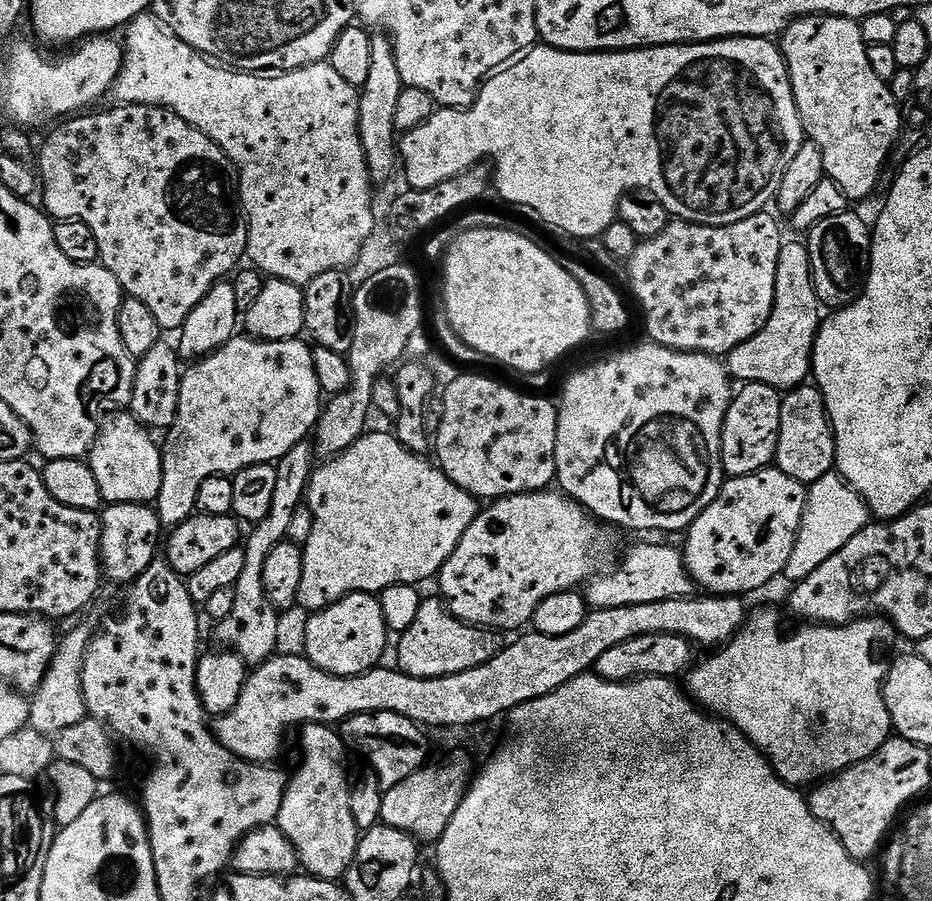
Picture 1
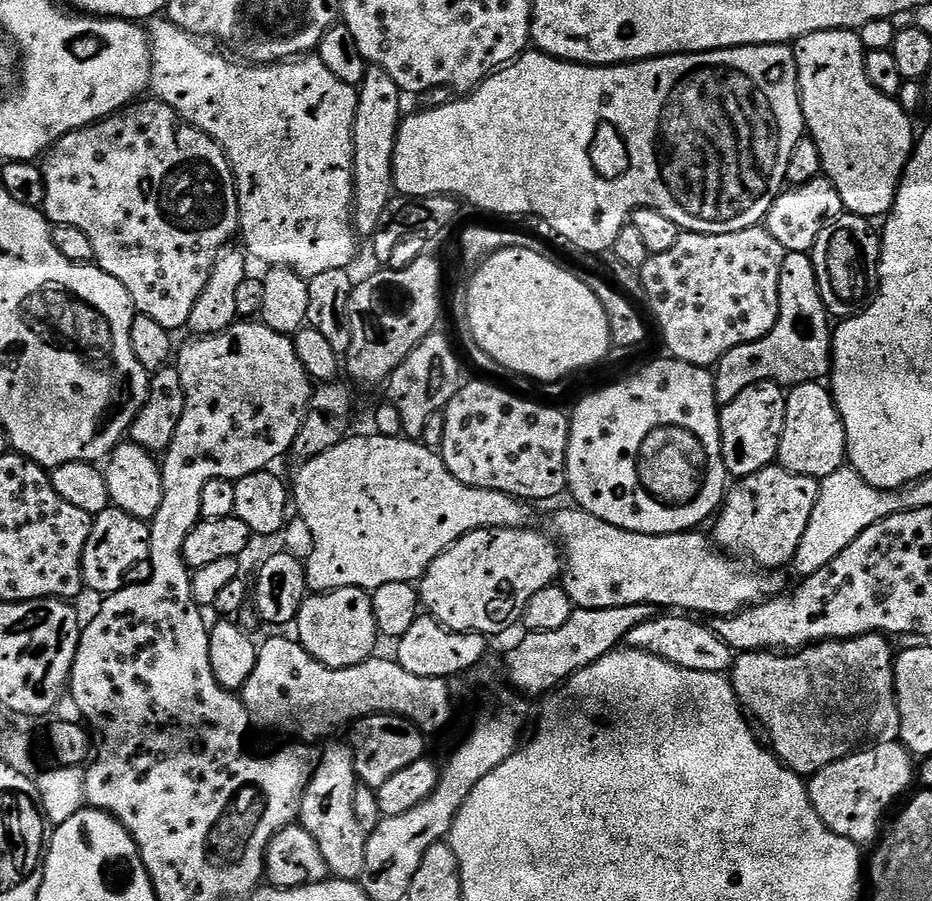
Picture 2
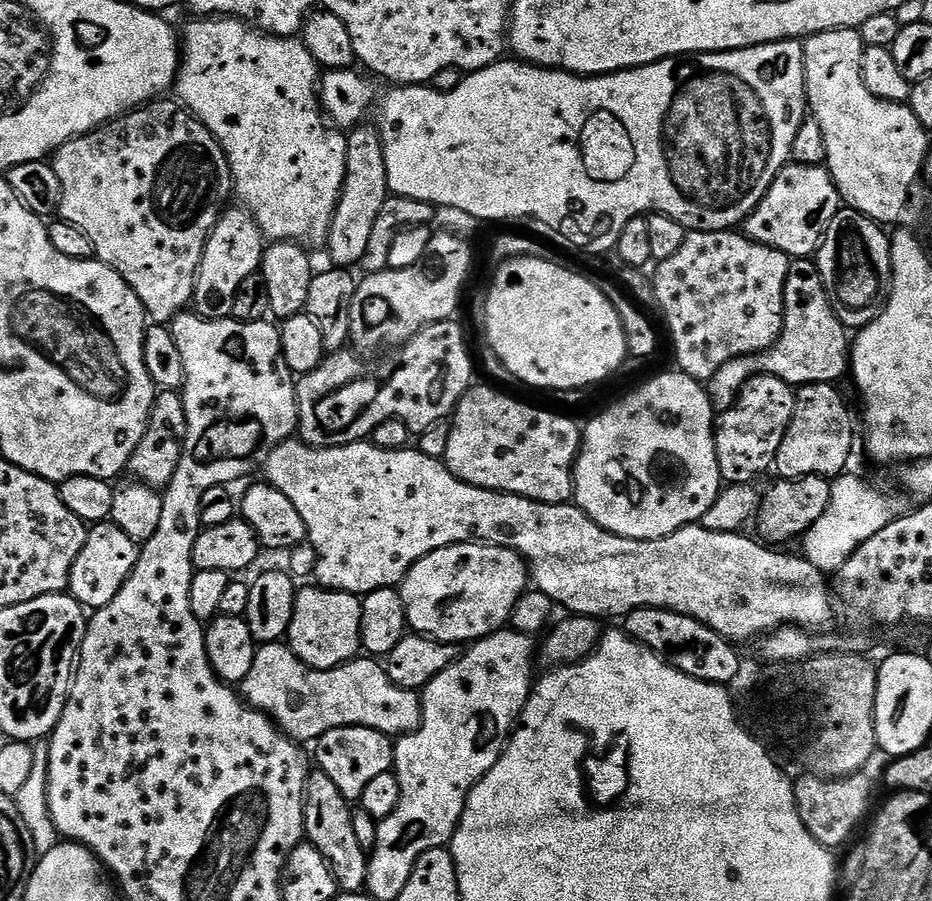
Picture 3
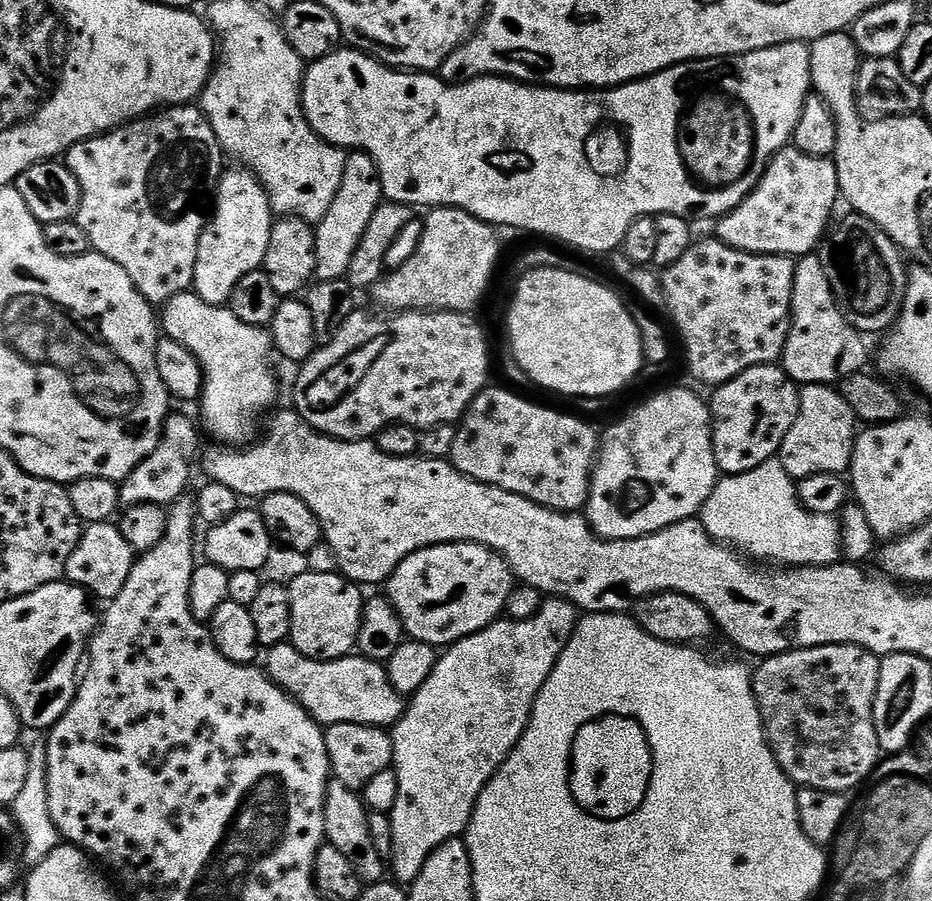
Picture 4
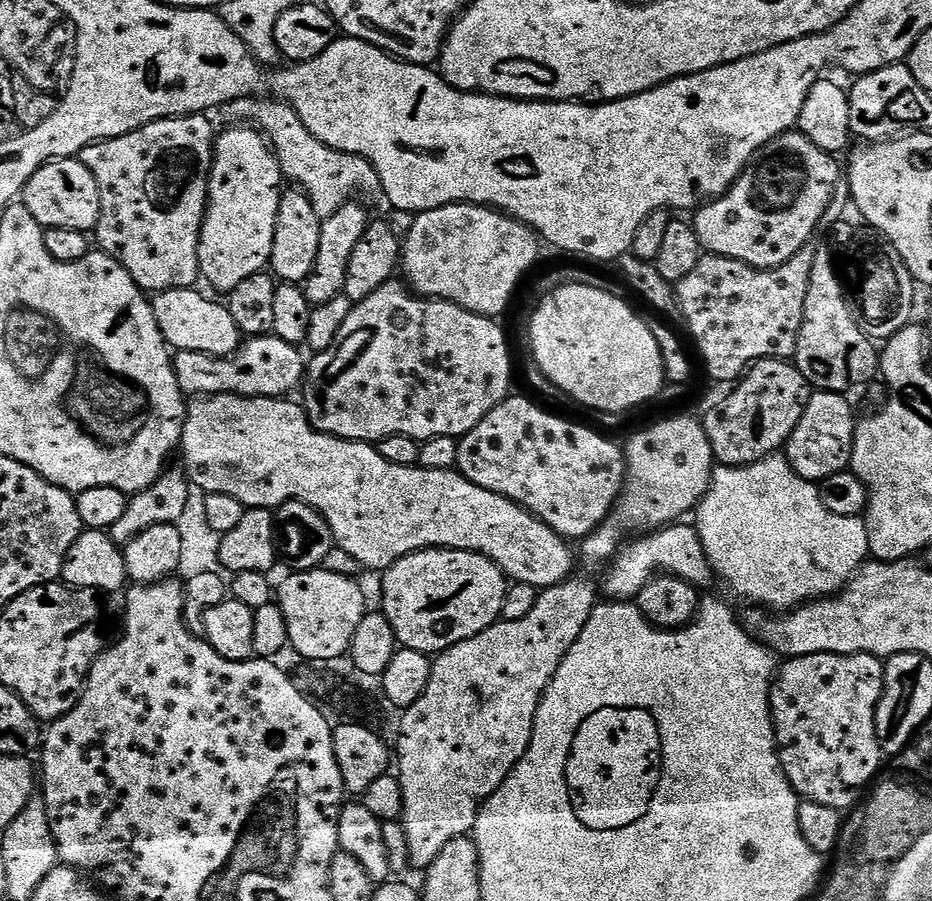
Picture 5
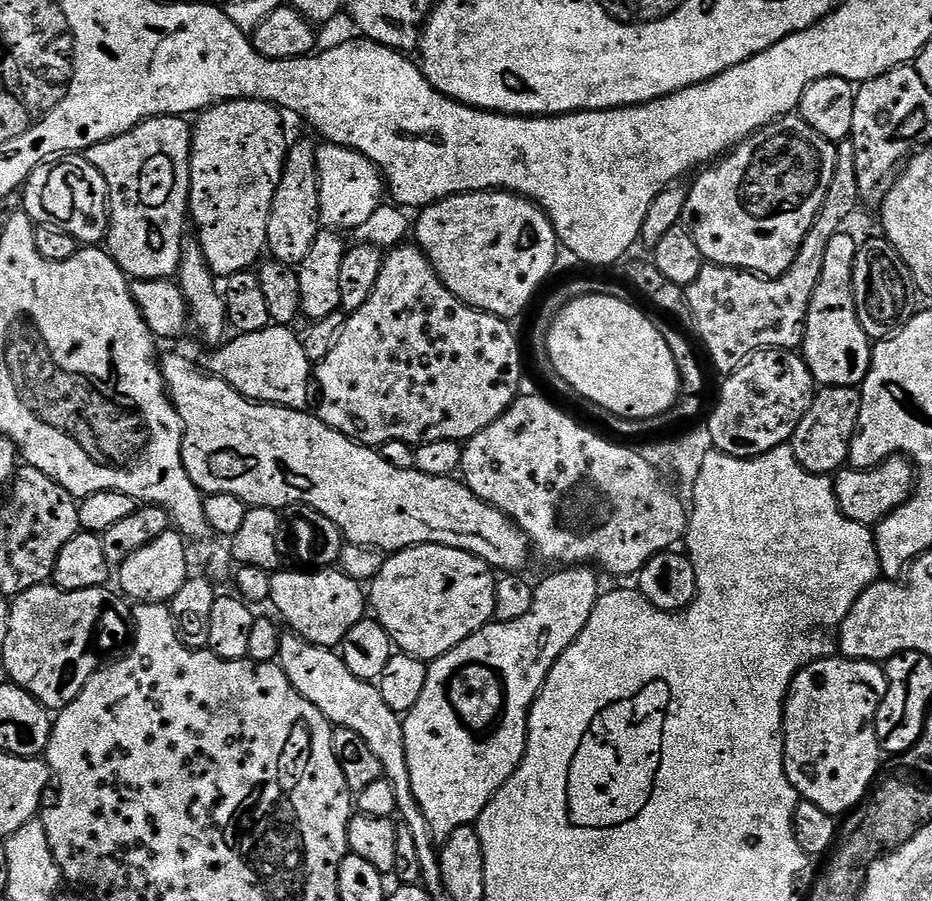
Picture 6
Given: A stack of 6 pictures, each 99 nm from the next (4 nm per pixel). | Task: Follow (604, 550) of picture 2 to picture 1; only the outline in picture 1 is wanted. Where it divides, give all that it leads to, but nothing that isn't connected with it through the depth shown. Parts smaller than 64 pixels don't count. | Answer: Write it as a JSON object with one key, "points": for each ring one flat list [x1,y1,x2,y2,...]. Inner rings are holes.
{"points":[[636,544,622,560,623,556,611,570,587,581,582,595,589,609,638,606,642,602,677,600,679,596,693,595,692,578,686,570,684,553,679,547,671,548,668,544]]}

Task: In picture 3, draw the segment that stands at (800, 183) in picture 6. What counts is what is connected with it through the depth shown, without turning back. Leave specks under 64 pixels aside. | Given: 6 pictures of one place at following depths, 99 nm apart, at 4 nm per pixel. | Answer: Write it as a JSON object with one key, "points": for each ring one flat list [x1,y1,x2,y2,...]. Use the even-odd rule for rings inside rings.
{"points":[[789,162,774,178,770,190,742,225,745,236,784,253,789,258,808,258,820,247,826,230,839,214,842,201,827,167]]}

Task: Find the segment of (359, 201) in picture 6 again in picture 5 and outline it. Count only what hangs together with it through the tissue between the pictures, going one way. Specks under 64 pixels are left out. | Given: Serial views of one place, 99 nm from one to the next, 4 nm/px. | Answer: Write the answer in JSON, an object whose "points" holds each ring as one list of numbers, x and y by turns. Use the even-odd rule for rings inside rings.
{"points":[[241,98,231,102,230,110,236,119,233,121,254,122,255,127,264,133,276,153,285,181,297,180,300,183,297,185,312,200,321,221,349,203,351,192,380,192,380,176,366,157,339,152,318,142,288,103,276,98]]}

